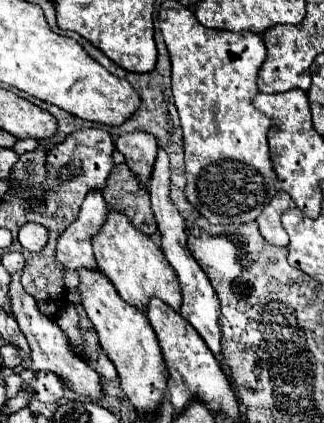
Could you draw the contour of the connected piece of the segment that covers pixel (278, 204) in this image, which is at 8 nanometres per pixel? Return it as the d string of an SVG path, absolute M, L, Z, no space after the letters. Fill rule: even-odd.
M277 191L275 197L271 199L271 203L257 217L259 231L261 231L263 239L271 245L287 247L287 243L289 243L289 235L285 233L285 229L281 225L281 215L283 215L283 211L289 209L289 203L291 203L291 197L285 191Z

